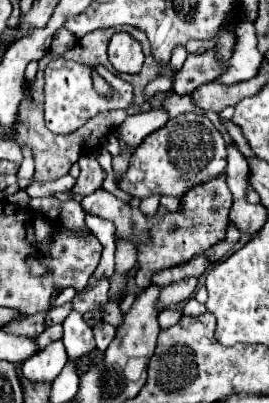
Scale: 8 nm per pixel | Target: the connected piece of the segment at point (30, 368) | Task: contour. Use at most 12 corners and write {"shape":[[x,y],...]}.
{"shape":[[63,340],[23,362],[27,380],[53,382],[67,362]]}

